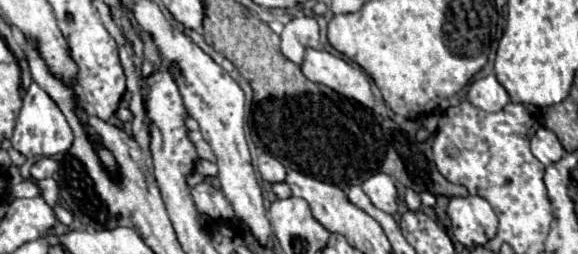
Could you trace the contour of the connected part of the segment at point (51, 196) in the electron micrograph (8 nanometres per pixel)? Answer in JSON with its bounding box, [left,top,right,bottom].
[36,178,58,208]

